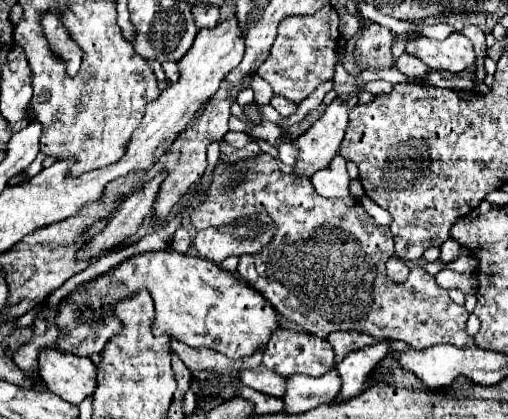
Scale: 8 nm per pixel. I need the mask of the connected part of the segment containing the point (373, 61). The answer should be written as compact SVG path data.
M373 24L363 28L355 44L355 62L361 70L387 70L395 68L395 58L391 54L393 34L389 28Z

